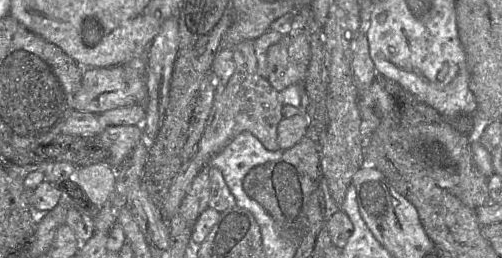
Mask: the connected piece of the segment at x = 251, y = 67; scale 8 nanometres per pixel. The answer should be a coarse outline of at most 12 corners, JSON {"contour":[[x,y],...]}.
{"contour":[[253,40],[232,48],[235,71],[172,181],[169,221],[196,175],[248,131],[278,151],[279,92],[257,71]]}

